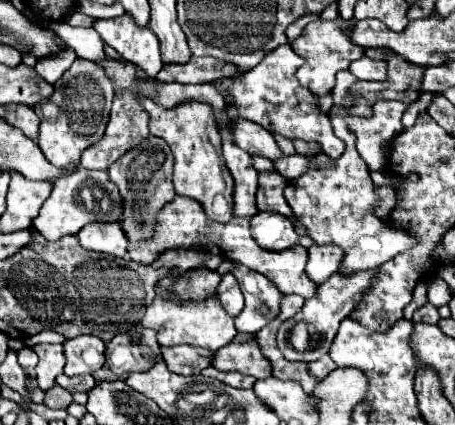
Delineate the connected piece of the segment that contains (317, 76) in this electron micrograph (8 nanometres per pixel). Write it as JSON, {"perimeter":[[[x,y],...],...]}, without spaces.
{"perimeter":[[[334,19],[334,21],[314,21],[314,23],[308,23],[308,27],[304,29],[304,33],[292,41],[292,49],[306,59],[306,63],[298,69],[296,77],[298,81],[310,89],[314,95],[326,95],[332,91],[334,87],[334,79],[336,79],[336,73],[340,69],[348,69],[348,65],[354,61],[354,59],[360,59],[364,55],[364,49],[354,45],[346,33],[344,27],[354,27],[356,19],[350,19],[350,21],[344,21],[344,19]]]}

